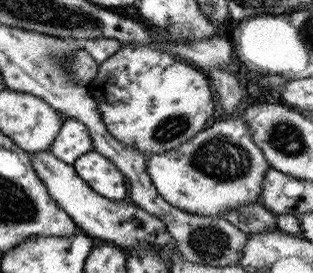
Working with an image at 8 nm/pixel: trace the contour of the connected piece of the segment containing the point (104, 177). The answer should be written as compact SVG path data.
M91 150L77 157L72 164L76 175L97 193L110 201L127 200L128 185L125 177L107 158Z

